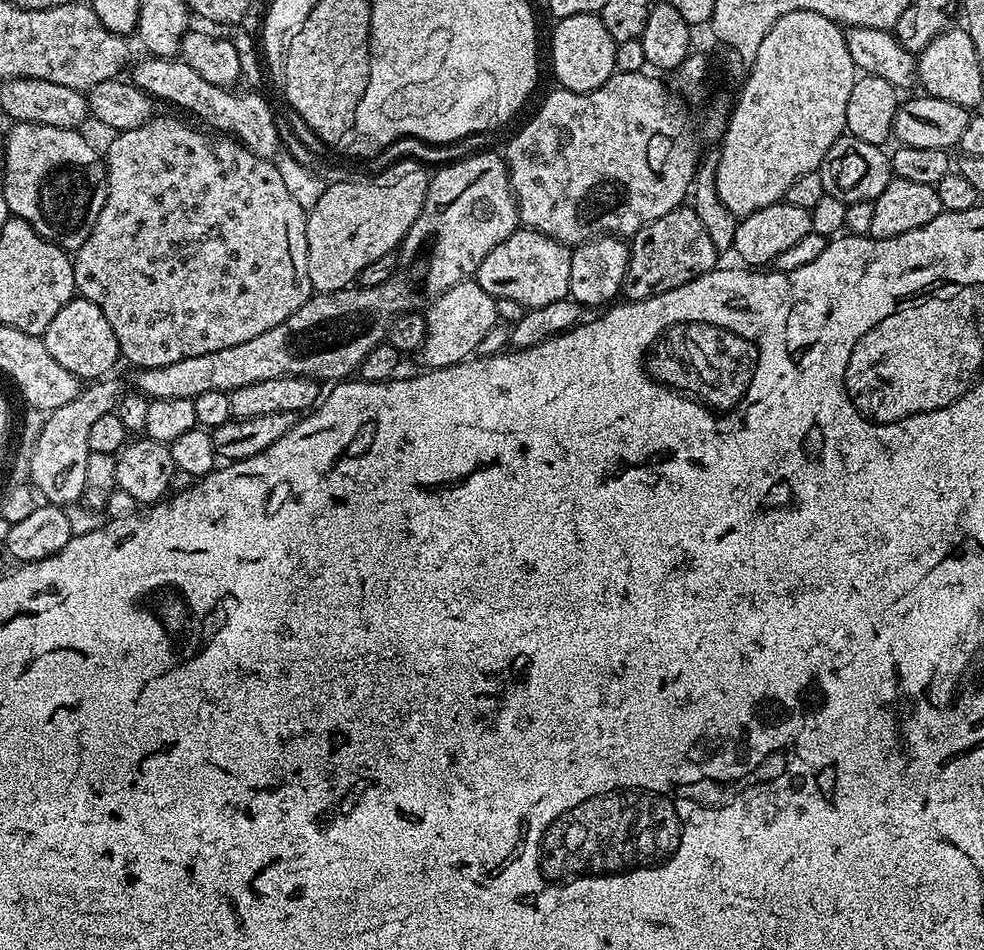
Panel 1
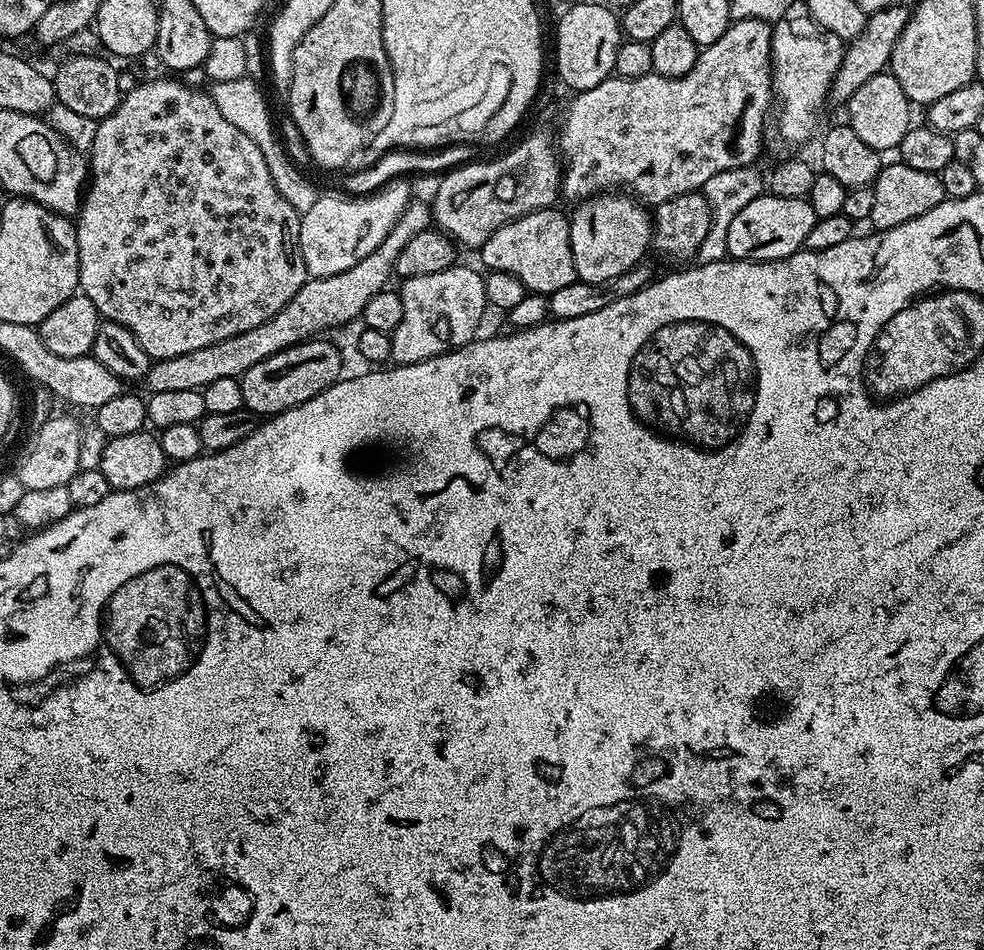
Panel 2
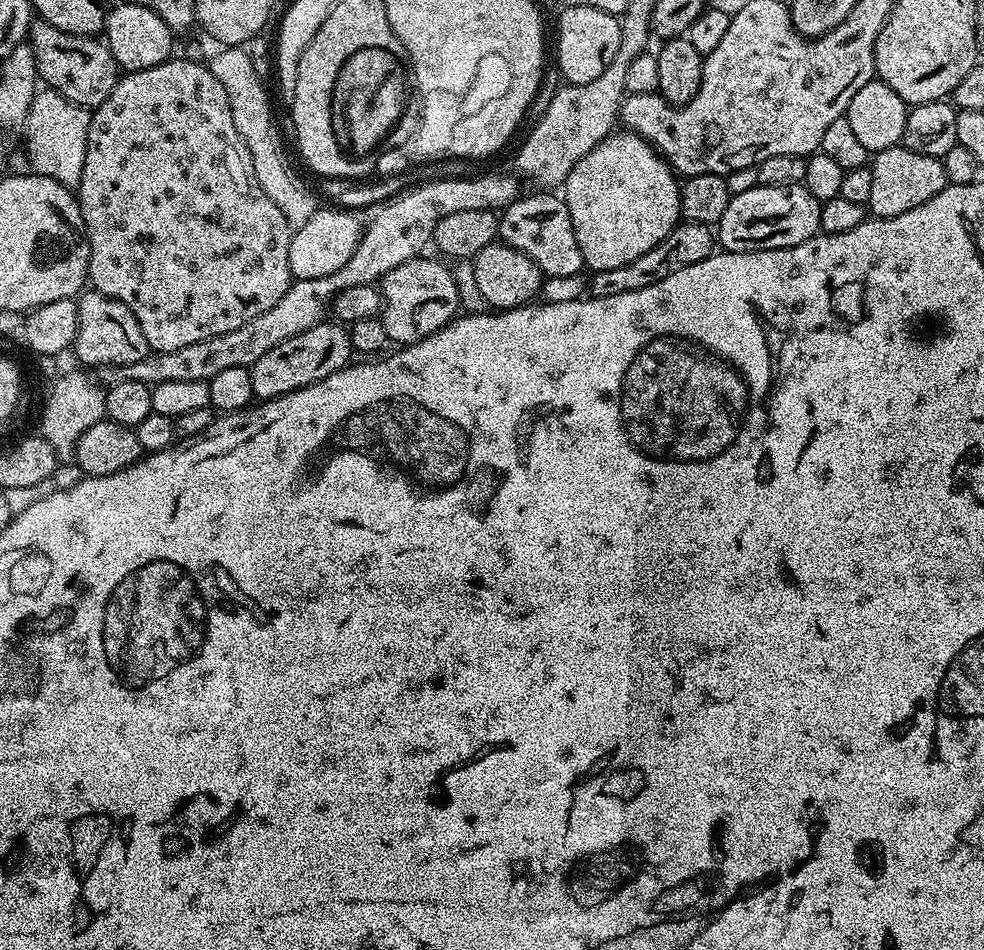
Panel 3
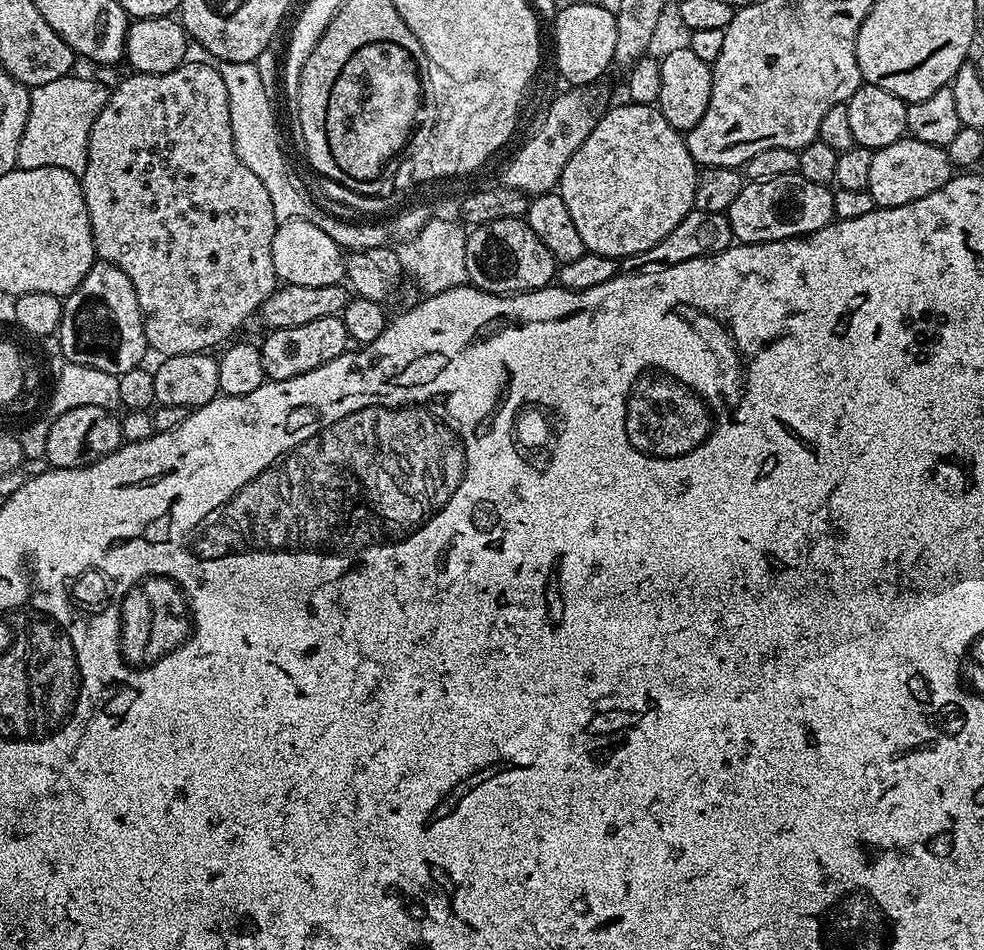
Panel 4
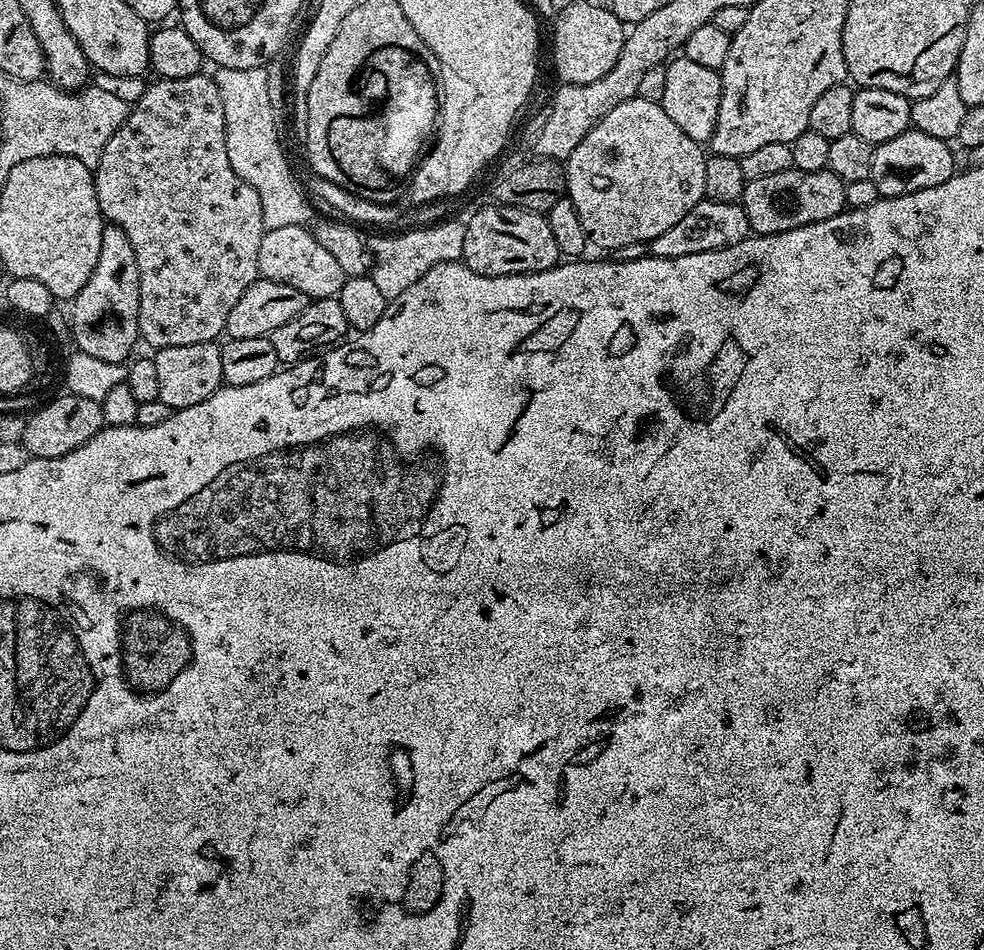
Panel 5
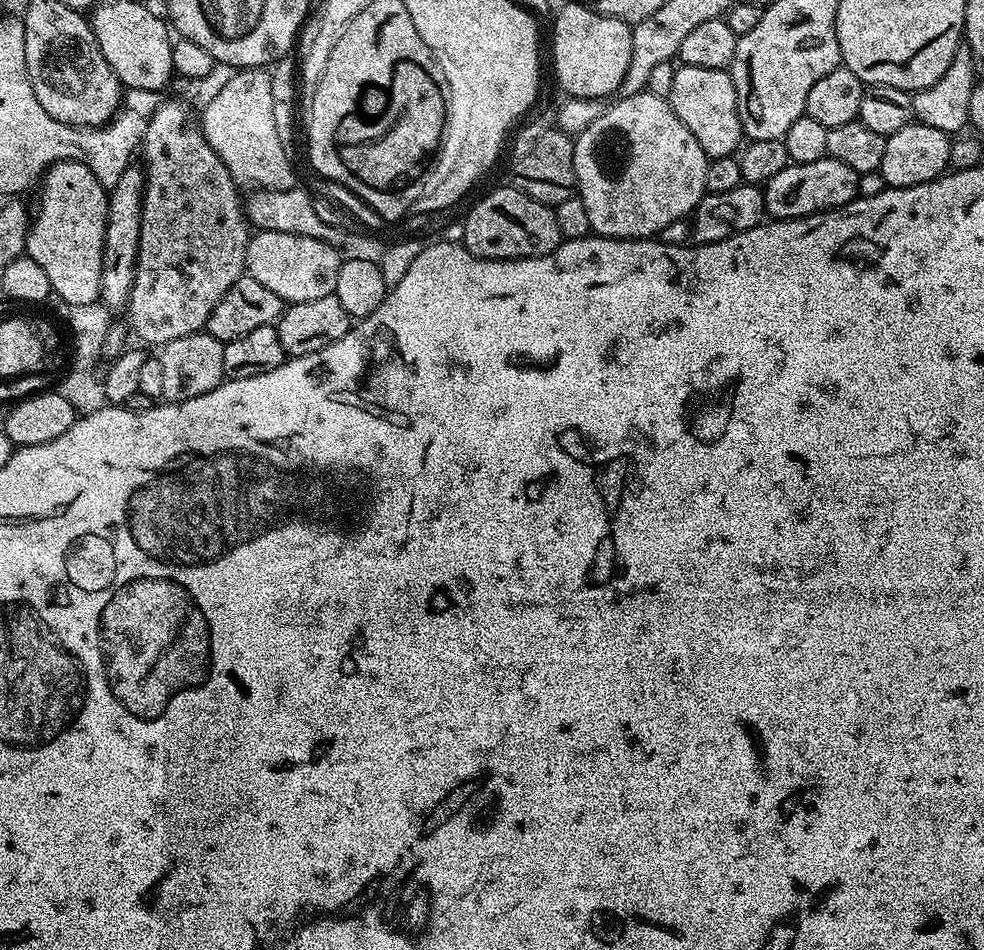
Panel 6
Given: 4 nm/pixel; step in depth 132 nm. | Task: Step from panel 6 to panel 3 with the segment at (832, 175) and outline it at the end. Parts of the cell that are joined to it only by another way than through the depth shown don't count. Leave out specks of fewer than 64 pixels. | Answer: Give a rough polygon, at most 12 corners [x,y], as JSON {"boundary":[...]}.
{"boundary":[[744,188],[718,225],[725,252],[798,246],[820,232],[804,188]]}

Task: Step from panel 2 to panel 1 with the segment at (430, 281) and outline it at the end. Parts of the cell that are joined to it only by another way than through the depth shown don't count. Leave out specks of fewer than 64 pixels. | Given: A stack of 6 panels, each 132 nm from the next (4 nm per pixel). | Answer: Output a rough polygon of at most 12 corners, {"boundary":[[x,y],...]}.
{"boundary":[[464,280],[426,309],[423,367],[469,359],[498,322],[496,297]]}

